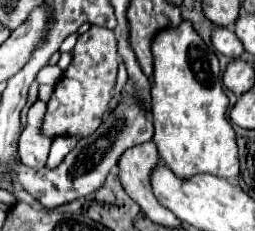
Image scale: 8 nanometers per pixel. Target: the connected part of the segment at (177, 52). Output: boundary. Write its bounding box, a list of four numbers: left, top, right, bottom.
[151,19,239,179]

